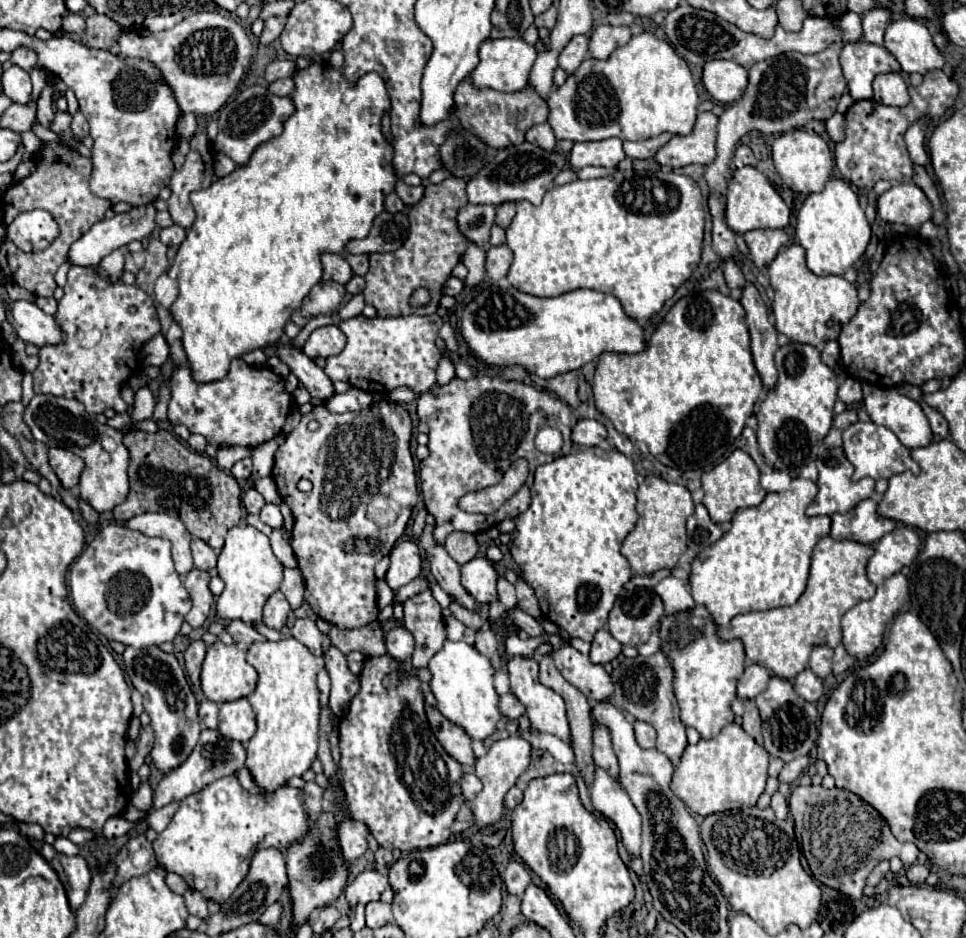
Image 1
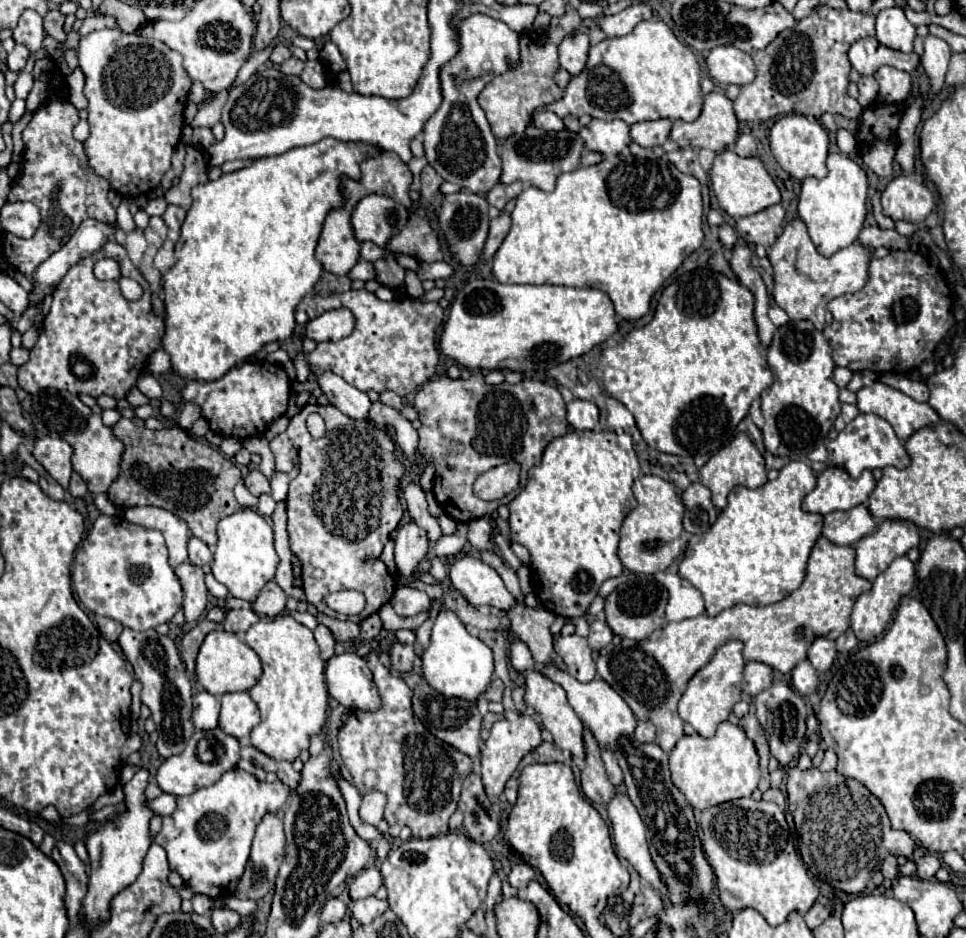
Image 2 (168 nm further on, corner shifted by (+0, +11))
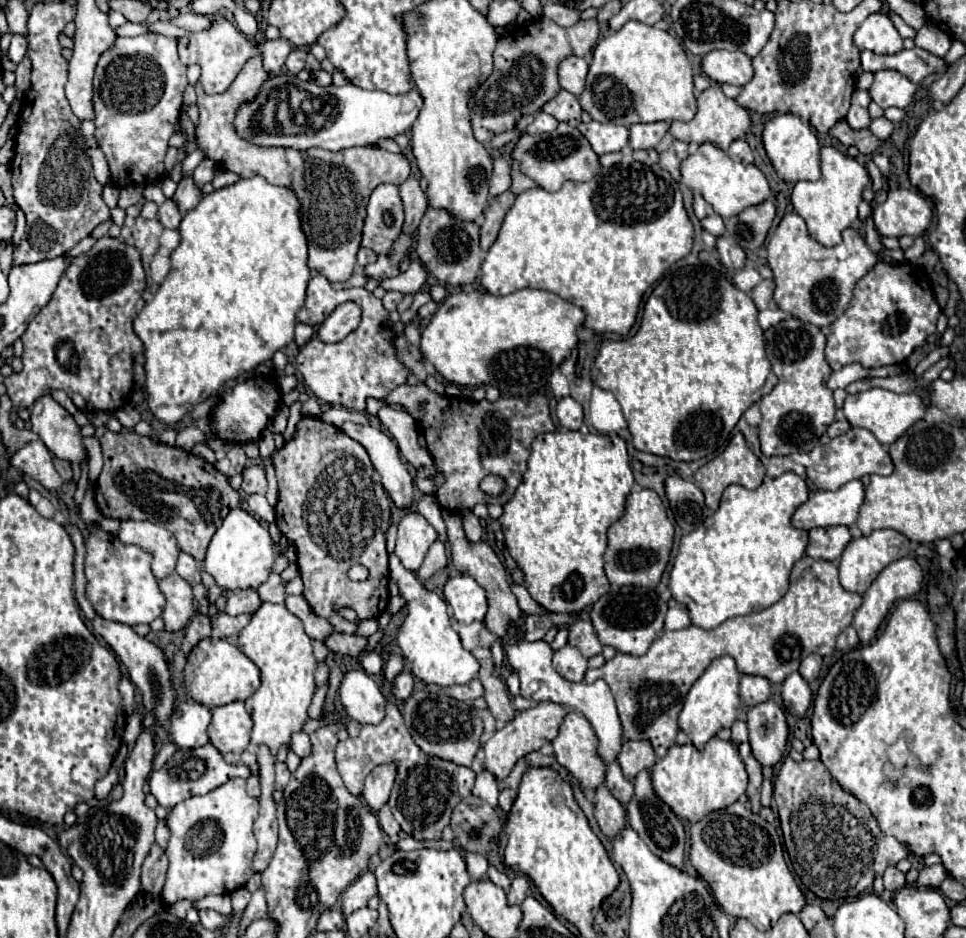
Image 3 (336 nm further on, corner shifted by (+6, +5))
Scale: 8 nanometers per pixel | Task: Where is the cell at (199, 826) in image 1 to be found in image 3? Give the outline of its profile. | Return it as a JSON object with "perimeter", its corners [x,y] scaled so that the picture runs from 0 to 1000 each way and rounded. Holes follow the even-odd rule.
{"perimeter":[[[241,828],[233,837],[216,843],[214,848],[204,848],[194,854],[187,854],[177,862],[173,871],[173,882],[177,886],[175,903],[171,907],[175,916],[173,939],[169,946],[169,961],[173,965],[185,958],[210,958],[218,952],[237,954],[258,939],[262,933],[260,916],[266,905],[266,897],[262,892],[262,875],[268,865],[268,854],[258,850],[254,843],[254,833],[249,828]],[[218,890],[223,894],[218,894]],[[204,897],[229,897],[229,899],[212,899],[206,905]],[[200,899],[200,905],[194,901]],[[216,907],[216,909],[214,909]]]}

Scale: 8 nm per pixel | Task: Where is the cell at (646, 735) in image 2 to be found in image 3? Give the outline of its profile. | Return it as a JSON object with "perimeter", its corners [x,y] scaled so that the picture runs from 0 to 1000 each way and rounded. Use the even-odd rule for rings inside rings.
{"perimeter":[[[670,788],[647,790],[641,803],[641,816],[649,830],[655,830],[664,820],[672,820],[678,816],[678,801]]]}

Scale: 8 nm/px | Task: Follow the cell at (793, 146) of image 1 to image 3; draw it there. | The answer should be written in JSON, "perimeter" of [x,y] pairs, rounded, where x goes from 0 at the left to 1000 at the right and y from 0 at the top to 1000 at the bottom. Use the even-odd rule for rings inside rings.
{"perimeter":[[[802,123],[790,138],[790,155],[794,161],[794,167],[798,170],[804,187],[817,195],[825,193],[846,193],[850,189],[848,180],[848,148],[844,144],[844,138],[833,133],[825,123]]]}

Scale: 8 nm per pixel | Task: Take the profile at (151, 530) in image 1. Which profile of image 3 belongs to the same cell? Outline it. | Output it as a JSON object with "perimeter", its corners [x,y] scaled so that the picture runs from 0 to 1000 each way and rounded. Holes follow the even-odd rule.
{"perimeter":[[[125,555],[125,564],[121,570],[127,579],[140,579],[146,585],[158,590],[158,613],[169,617],[181,609],[185,583],[181,570],[169,560],[160,560],[156,555]]]}

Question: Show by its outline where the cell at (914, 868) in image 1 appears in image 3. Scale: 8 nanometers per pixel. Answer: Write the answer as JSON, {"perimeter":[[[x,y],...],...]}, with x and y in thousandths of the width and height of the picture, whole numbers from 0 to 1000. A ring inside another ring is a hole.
{"perimeter":[[[976,922],[955,924],[955,926],[951,929],[949,943],[951,943],[951,946],[966,946],[966,948],[970,948],[978,935],[980,935],[980,929],[978,929]]]}

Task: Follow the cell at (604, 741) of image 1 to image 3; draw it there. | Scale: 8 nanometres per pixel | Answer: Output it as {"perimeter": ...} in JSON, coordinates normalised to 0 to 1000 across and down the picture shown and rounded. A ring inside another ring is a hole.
{"perimeter":[[[633,813],[626,820],[626,839],[633,843],[637,852],[641,852],[645,858],[655,848],[655,835],[645,828],[645,822],[641,820],[641,813]]]}

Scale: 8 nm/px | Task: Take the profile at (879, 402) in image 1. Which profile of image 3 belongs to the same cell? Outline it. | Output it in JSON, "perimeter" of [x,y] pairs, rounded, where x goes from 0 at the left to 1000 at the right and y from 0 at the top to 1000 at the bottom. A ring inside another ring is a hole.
{"perimeter":[[[900,415],[887,421],[877,421],[875,432],[873,432],[873,442],[877,445],[877,449],[883,455],[893,455],[904,459],[904,464],[914,472],[914,474],[922,474],[927,472],[943,453],[947,453],[949,449],[958,447],[960,440],[960,430],[947,421],[947,419],[924,419],[918,415]]]}

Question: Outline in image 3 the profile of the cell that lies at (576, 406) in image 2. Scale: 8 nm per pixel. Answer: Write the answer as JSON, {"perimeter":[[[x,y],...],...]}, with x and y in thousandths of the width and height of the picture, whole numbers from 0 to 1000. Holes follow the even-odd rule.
{"perimeter":[[[583,423],[577,430],[577,445],[579,445],[581,455],[597,459],[604,453],[604,434],[595,425]]]}

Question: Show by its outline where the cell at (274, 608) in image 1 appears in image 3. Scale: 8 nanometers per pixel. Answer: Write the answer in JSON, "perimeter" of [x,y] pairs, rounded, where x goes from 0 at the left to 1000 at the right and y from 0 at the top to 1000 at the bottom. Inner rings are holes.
{"perimeter":[[[256,628],[256,630],[241,630],[235,632],[235,647],[233,654],[237,656],[249,656],[249,654],[264,654],[264,649],[268,649],[272,641],[268,639],[264,628]]]}

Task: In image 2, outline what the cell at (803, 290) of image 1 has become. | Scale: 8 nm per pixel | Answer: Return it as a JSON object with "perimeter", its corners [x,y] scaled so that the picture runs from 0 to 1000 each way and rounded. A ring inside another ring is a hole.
{"perimeter":[[[825,231],[813,240],[811,248],[794,265],[794,270],[796,270],[796,278],[800,283],[800,295],[802,295],[800,317],[802,317],[804,325],[819,340],[842,342],[844,351],[852,353],[858,321],[873,312],[885,312],[898,302],[900,280],[904,276],[906,265],[895,263],[889,257],[885,257],[879,263],[866,268],[864,272],[852,274],[840,259],[833,238]]]}

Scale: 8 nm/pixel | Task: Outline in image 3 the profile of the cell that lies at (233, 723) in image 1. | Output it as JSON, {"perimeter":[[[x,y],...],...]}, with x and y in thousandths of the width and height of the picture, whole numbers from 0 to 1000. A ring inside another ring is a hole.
{"perimeter":[[[241,747],[218,756],[220,767],[216,773],[218,792],[233,803],[252,803],[258,794],[262,777],[260,762],[254,758],[252,747]]]}

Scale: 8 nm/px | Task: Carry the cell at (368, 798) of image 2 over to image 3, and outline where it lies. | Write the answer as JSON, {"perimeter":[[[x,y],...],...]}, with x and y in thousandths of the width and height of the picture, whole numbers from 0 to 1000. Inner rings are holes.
{"perimeter":[[[392,816],[378,830],[378,841],[376,841],[374,850],[386,867],[390,867],[401,856],[403,843],[407,839],[407,830],[409,830],[409,818],[407,816]]]}

